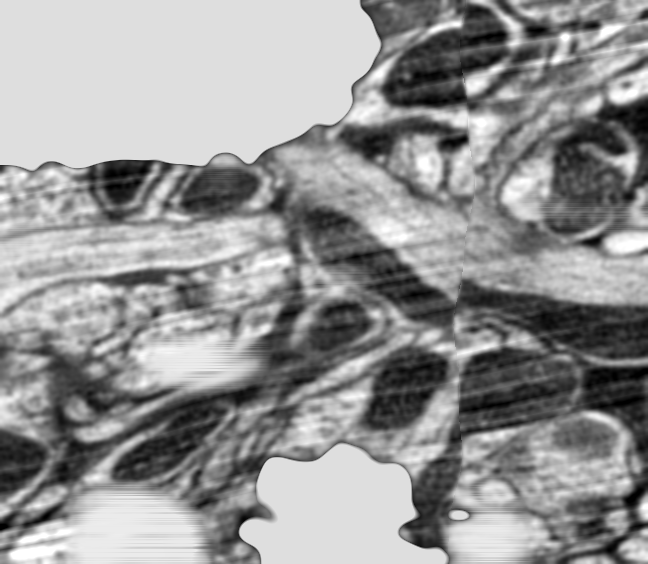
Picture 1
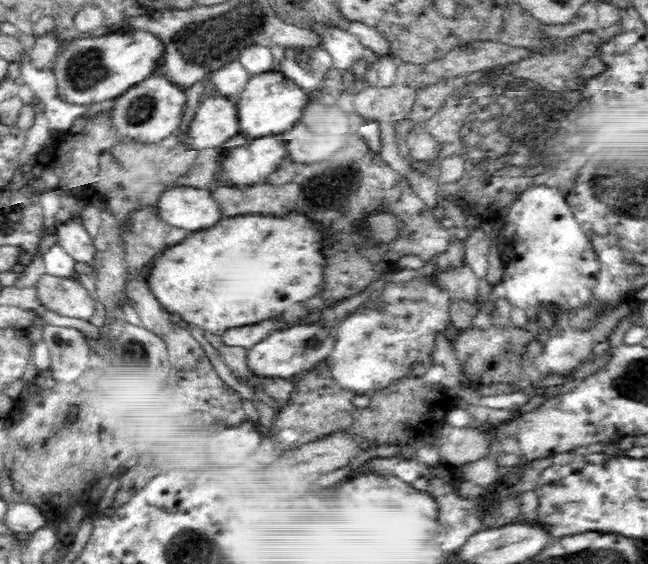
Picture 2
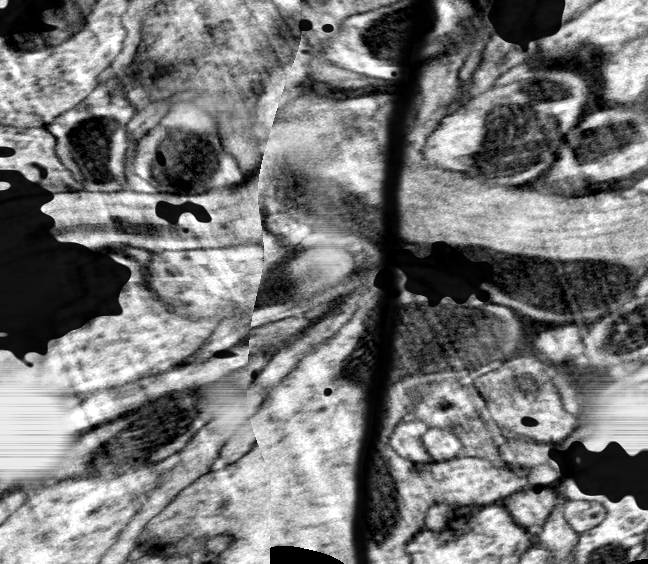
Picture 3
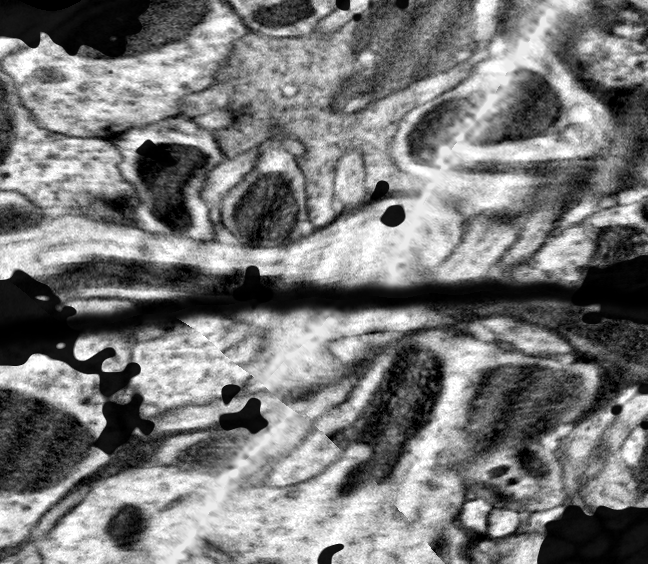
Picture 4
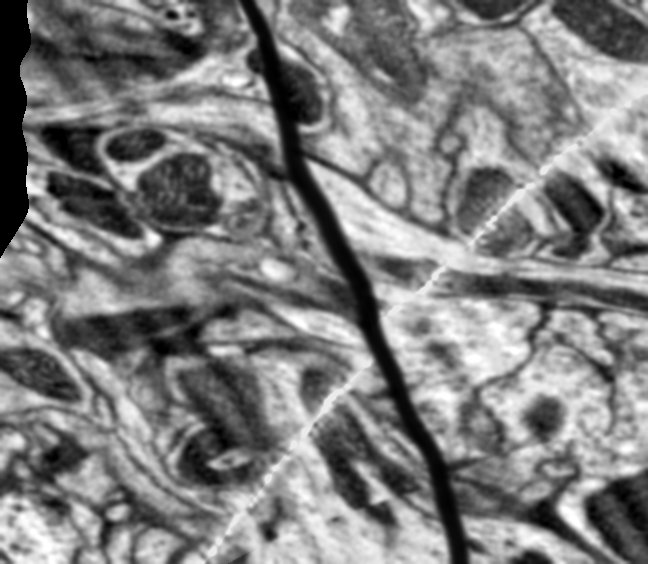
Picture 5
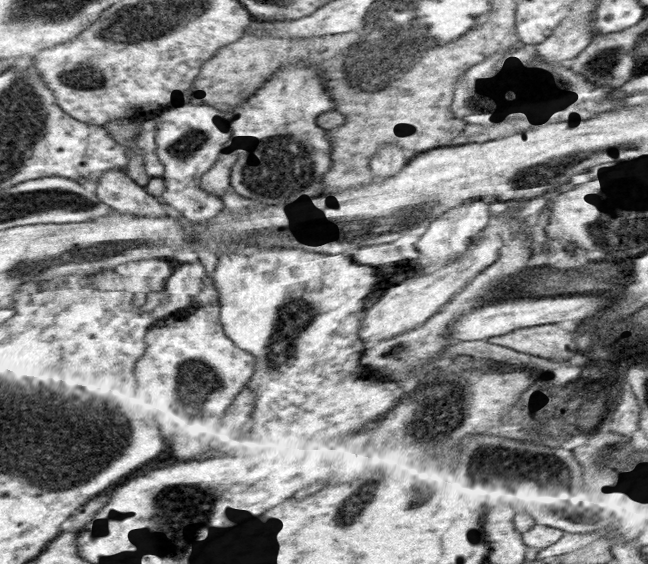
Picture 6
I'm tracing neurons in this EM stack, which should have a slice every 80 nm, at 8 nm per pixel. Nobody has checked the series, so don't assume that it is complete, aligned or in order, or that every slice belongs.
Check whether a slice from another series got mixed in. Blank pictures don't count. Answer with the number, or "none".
2

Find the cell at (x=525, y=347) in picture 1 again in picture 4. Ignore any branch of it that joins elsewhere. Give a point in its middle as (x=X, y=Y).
(x=529, y=340)

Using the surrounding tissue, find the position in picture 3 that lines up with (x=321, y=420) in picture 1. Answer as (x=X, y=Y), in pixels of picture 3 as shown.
(x=319, y=362)

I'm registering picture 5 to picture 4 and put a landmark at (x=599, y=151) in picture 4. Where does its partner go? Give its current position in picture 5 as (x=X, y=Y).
(x=211, y=90)

